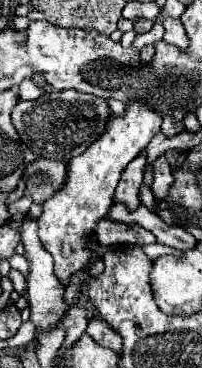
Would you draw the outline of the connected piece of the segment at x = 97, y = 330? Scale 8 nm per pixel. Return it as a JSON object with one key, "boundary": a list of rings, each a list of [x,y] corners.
{"boundary":[[[93,318],[93,320],[89,322],[89,326],[87,326],[85,332],[87,332],[91,338],[95,338],[95,342],[99,342],[99,344],[105,346],[105,348],[111,348],[111,350],[115,350],[115,352],[121,352],[121,348],[123,348],[121,336],[119,336],[115,330],[111,330],[105,322],[97,320],[97,318]]]}

